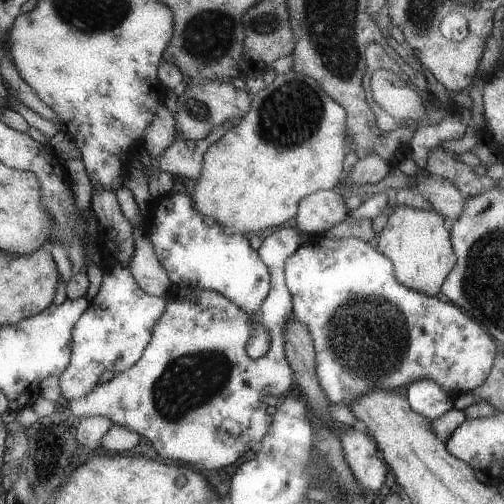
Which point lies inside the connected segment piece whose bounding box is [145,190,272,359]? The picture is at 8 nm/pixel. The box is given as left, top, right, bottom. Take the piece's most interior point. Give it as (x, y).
(196, 252)

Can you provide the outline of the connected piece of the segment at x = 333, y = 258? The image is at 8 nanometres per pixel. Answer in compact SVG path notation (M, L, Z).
M326 234L312 235L309 240L302 242L300 248L292 253L288 260L286 260L285 281L293 295L292 316L301 323L304 323L311 334L316 351L317 379L330 403L349 406L366 393L378 391L379 389L383 391L398 390L407 392L409 386L412 385L414 381L423 378L433 379L434 382L444 387L444 390L446 390L454 400L457 400L457 398L463 394L472 393L474 389L477 389L486 380L490 372L492 372L492 360L494 360L494 356L497 356L496 342L480 328L480 323L477 319L466 316L457 304L444 299L441 295L430 296L411 289L410 287L405 287L401 282L398 282L393 262L385 254L382 254L376 246L371 245L369 242L356 237L334 238Z

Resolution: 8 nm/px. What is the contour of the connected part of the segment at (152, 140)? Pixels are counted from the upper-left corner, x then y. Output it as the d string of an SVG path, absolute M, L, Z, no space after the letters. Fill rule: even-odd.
M162 104L157 110L154 122L146 130L143 140L152 160L174 142L175 136L175 116L166 105Z

